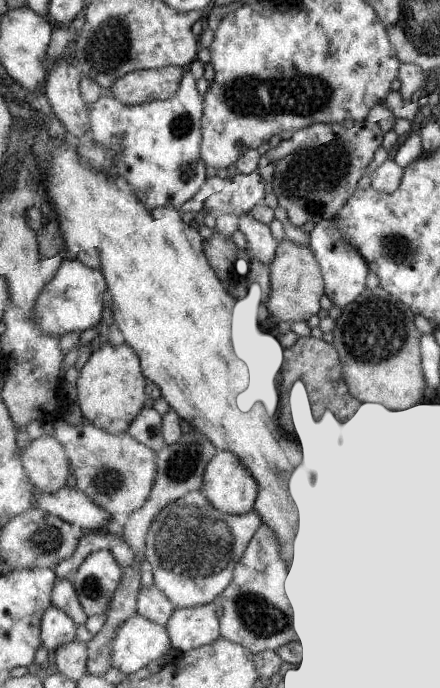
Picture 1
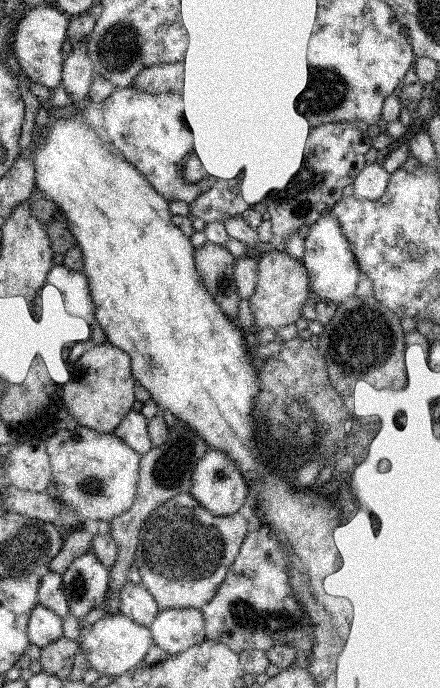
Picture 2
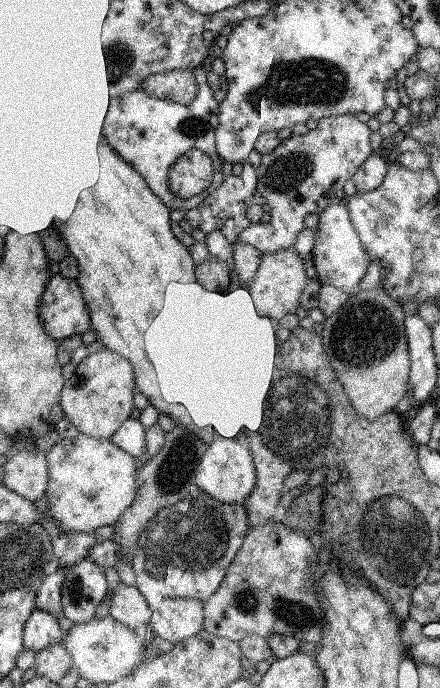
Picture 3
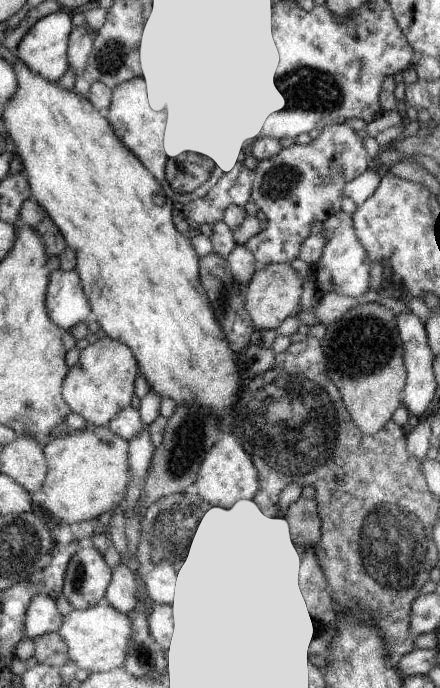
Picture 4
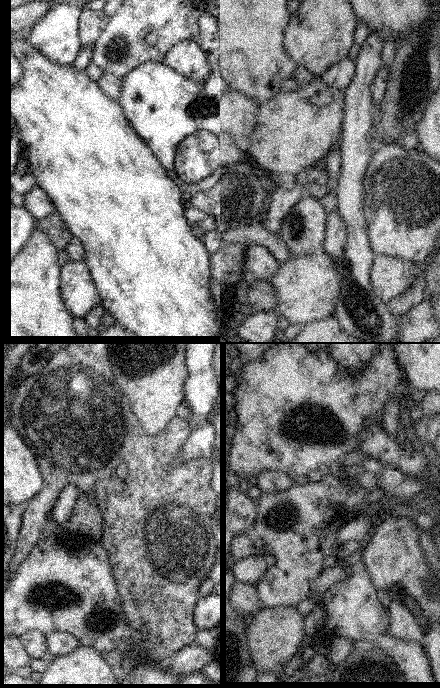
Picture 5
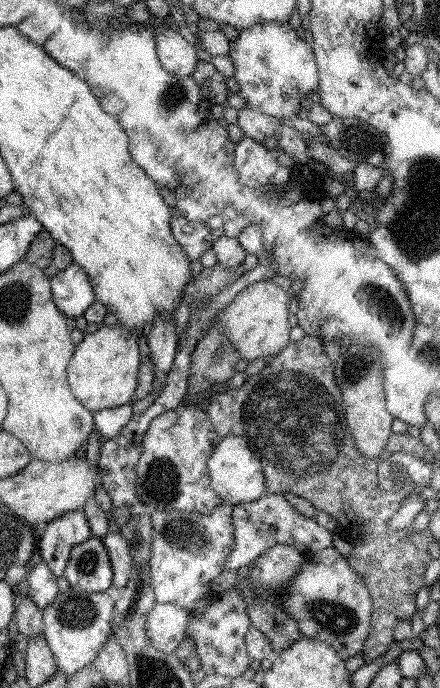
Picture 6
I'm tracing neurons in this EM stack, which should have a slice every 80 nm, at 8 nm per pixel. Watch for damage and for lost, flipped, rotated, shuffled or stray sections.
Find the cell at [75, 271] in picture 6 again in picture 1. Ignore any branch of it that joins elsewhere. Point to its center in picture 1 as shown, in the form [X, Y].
[74, 302]

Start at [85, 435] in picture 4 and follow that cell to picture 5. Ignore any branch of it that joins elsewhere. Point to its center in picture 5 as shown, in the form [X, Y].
[298, 128]

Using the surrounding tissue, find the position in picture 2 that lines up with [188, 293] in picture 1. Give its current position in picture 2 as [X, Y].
[175, 298]

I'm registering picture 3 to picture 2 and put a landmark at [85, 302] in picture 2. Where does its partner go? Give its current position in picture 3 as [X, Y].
[83, 311]

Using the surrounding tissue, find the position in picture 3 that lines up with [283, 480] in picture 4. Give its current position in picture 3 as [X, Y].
[285, 471]

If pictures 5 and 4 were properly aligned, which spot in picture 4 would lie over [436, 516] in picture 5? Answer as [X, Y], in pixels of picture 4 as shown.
[431, 178]

